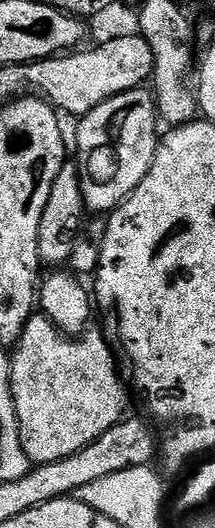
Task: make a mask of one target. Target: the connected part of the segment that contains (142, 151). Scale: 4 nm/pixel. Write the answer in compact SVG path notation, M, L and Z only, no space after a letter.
M142 86L112 96L80 117L78 124L81 125L77 128L75 163L85 207L93 214L108 214L137 189L151 170L159 143L159 117L154 93Z

